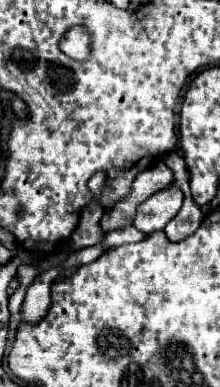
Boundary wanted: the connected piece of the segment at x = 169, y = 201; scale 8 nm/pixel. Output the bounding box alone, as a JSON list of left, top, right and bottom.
[134,186,184,232]

